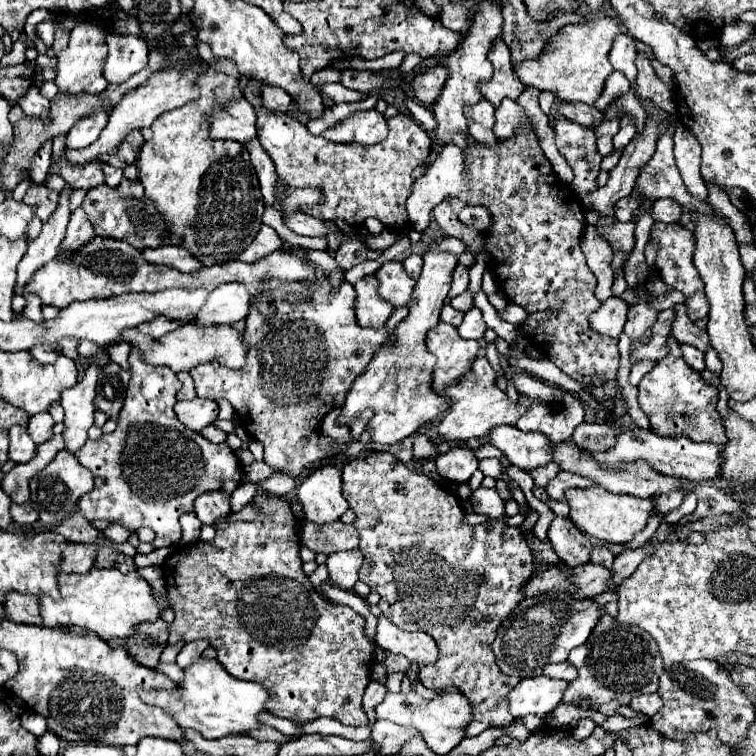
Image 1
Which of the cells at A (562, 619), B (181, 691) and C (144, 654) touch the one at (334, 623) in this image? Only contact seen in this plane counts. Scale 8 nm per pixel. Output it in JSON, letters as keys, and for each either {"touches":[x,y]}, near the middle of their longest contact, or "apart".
{"A":"apart","B":{"touches":[245,680]},"C":{"touches":[168,634]}}

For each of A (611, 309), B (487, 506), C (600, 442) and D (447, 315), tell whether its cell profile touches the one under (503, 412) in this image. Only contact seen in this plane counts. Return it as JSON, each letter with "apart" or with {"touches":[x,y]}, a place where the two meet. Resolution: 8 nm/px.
{"A":"apart","B":"apart","C":"apart","D":"apart"}

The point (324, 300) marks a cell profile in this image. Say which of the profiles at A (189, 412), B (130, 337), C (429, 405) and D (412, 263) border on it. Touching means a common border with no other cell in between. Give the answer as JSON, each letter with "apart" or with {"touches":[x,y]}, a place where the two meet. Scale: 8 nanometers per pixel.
{"A":{"touches":[205,398]},"B":{"touches":[226,364]},"C":{"touches":[362,372]},"D":"apart"}

